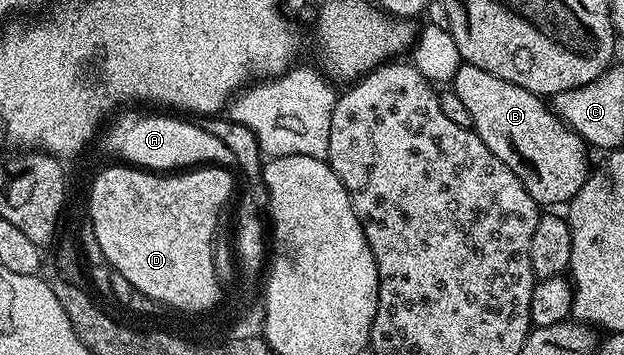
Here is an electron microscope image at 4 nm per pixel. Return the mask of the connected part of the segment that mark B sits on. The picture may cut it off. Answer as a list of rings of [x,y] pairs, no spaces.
[[[461,63],[460,69],[456,71],[456,77],[450,81],[450,88],[451,91],[458,94],[458,98],[462,98],[466,110],[470,110],[472,128],[476,135],[482,138],[484,145],[503,164],[510,166],[510,170],[514,170],[518,182],[522,182],[522,186],[526,186],[526,194],[530,194],[530,198],[534,198],[537,206],[567,205],[568,201],[574,198],[574,194],[578,194],[578,190],[582,190],[590,171],[589,149],[580,135],[565,126],[557,116],[552,115],[541,97],[522,86],[514,86],[494,74],[486,74],[486,70],[478,70],[478,66],[465,63]]]

